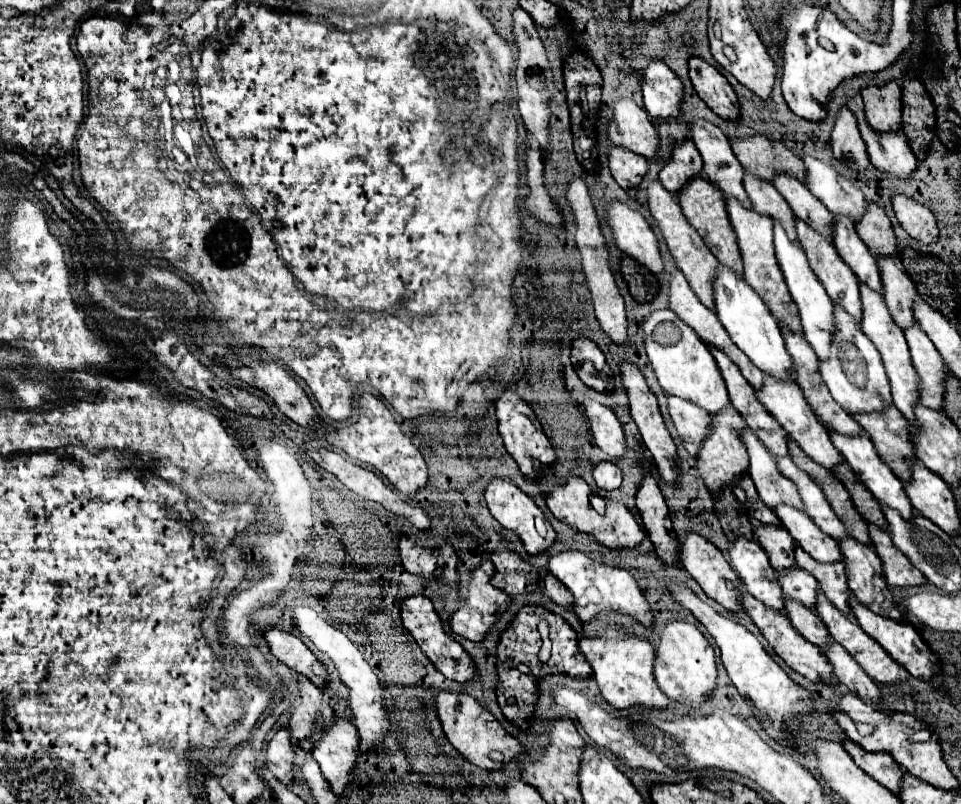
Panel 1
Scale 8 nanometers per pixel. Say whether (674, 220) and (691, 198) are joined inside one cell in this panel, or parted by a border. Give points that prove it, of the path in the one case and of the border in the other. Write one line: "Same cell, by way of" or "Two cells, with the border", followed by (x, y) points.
Two cells, with the border (677, 195), (685, 218), (697, 230), (703, 242), (705, 242), (709, 250), (717, 258), (718, 263)

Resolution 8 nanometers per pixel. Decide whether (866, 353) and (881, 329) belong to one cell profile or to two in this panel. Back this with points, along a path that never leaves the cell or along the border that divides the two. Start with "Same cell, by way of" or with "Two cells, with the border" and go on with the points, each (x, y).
Two cells, with the border (860, 323), (861, 330), (871, 339), (871, 342), (875, 344), (881, 355), (884, 369), (890, 382), (892, 405)

